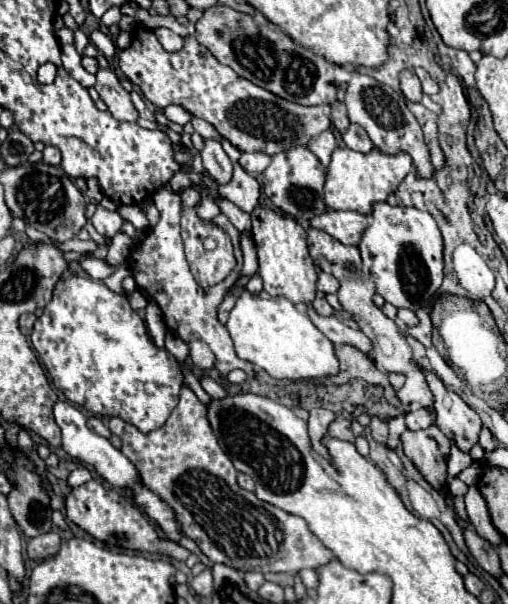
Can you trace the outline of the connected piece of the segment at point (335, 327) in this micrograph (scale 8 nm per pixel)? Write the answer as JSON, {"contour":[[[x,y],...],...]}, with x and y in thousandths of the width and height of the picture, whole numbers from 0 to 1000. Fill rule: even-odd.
{"contour":[[[610,512],[610,528],[614,535],[661,571],[693,571],[701,578],[709,578],[713,584],[720,584],[720,591],[732,594],[732,565],[724,565],[724,558],[713,548],[689,545],[685,538],[669,535],[661,525],[634,525],[626,522],[618,512]]]}

